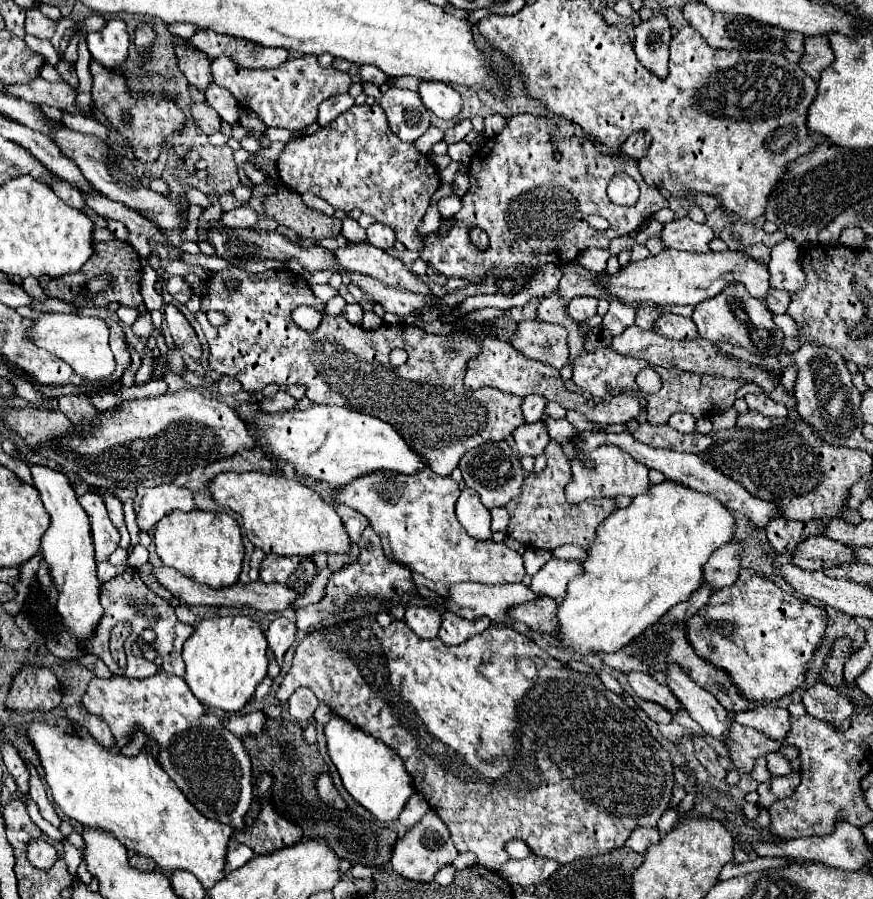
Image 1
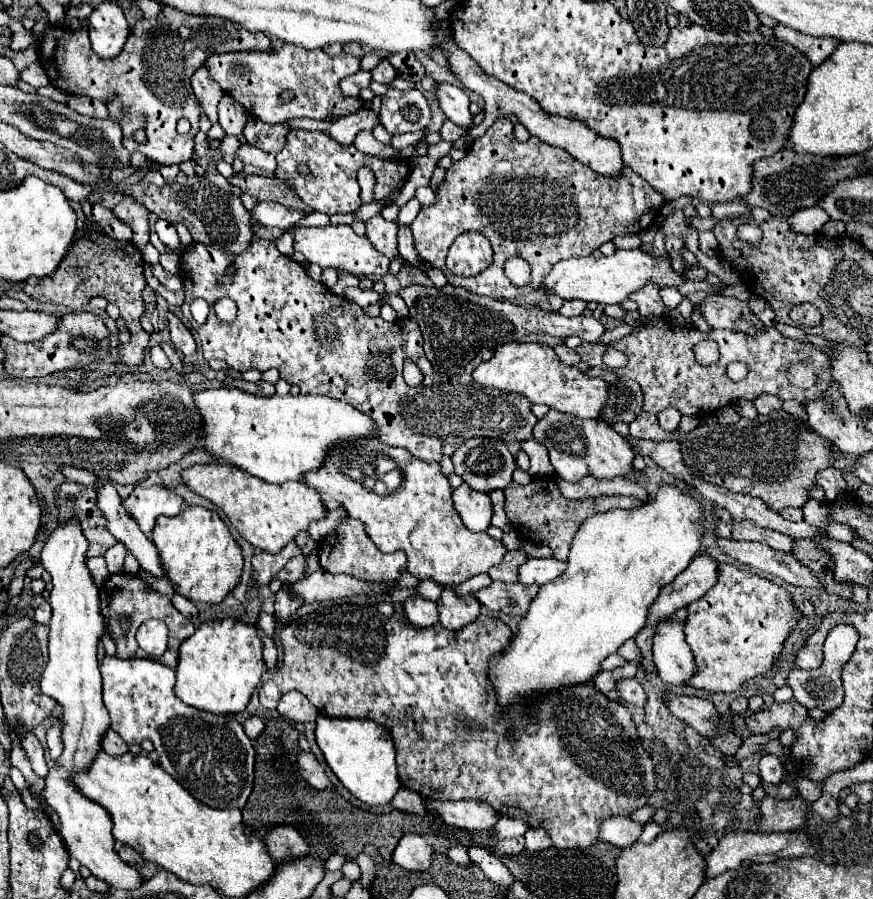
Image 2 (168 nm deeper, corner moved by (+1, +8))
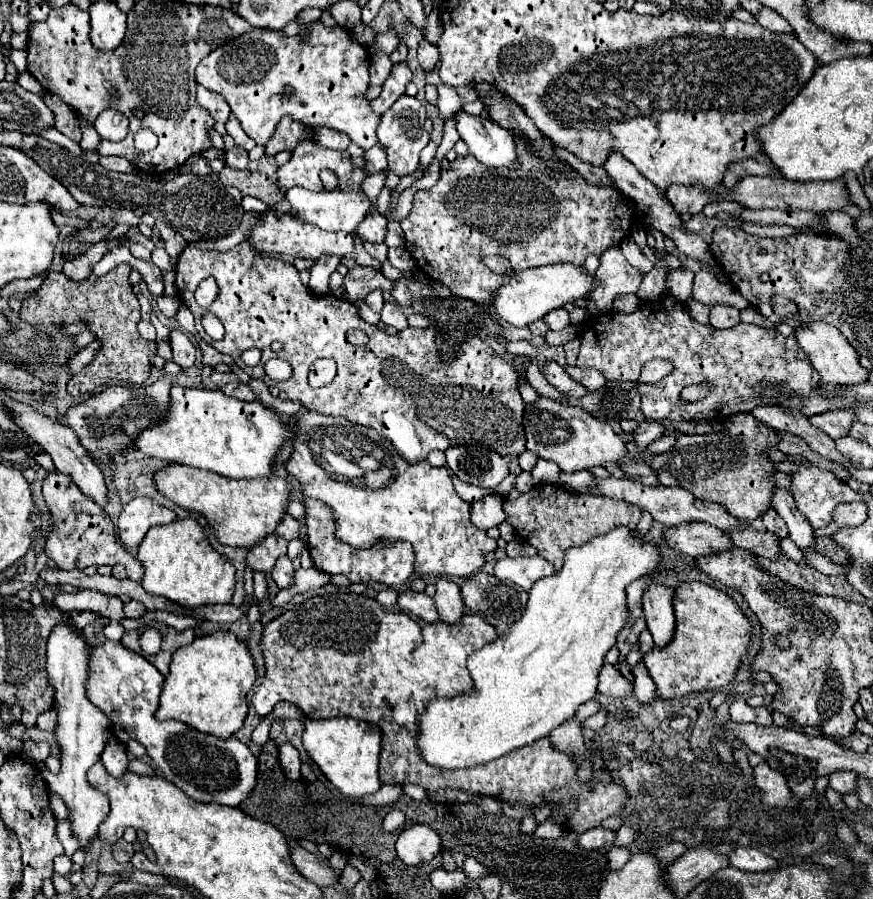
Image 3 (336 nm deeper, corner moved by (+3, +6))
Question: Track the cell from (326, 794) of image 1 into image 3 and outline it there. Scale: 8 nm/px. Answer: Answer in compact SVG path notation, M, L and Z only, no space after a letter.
M280 743L278 753L280 753L280 765L282 765L284 775L290 781L298 781L300 779L300 765L302 765L298 751L290 743Z

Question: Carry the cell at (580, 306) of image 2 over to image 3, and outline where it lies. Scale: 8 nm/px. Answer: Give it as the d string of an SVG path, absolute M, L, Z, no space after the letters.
M554 309L554 311L550 311L550 313L544 317L544 323L548 325L548 329L560 331L560 329L564 329L564 327L570 325L568 311L566 311L566 309Z

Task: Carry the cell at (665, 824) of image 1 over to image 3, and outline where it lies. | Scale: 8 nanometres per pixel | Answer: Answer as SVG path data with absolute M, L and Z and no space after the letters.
M618 847L618 849L610 849L610 853L606 857L608 857L608 871L618 871L630 859L630 853L626 849Z

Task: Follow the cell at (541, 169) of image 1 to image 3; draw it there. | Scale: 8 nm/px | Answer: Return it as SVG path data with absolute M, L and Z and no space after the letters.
M514 137L514 143L520 159L516 171L508 167L486 167L476 161L474 155L456 157L456 161L440 173L440 179L432 189L418 191L414 195L412 211L400 221L404 231L404 245L416 259L416 267L430 279L446 285L458 297L490 303L492 293L510 281L508 275L496 275L484 267L480 263L480 253L504 255L514 271L526 267L556 265L564 261L582 265L588 255L600 257L610 245L618 245L630 233L632 225L642 225L634 203L628 203L628 199L616 189L588 185L567 163L562 172L548 171L544 161L531 152L526 137Z

